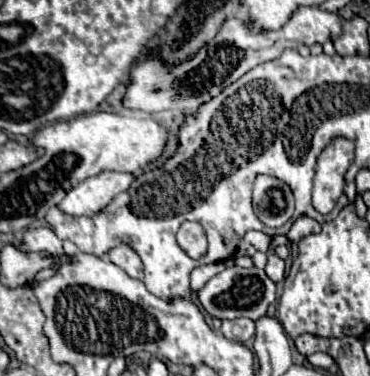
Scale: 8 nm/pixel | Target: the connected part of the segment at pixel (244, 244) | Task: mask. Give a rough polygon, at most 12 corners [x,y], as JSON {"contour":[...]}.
{"contour":[[250,231],[242,237],[236,257],[268,251],[272,237]]}

